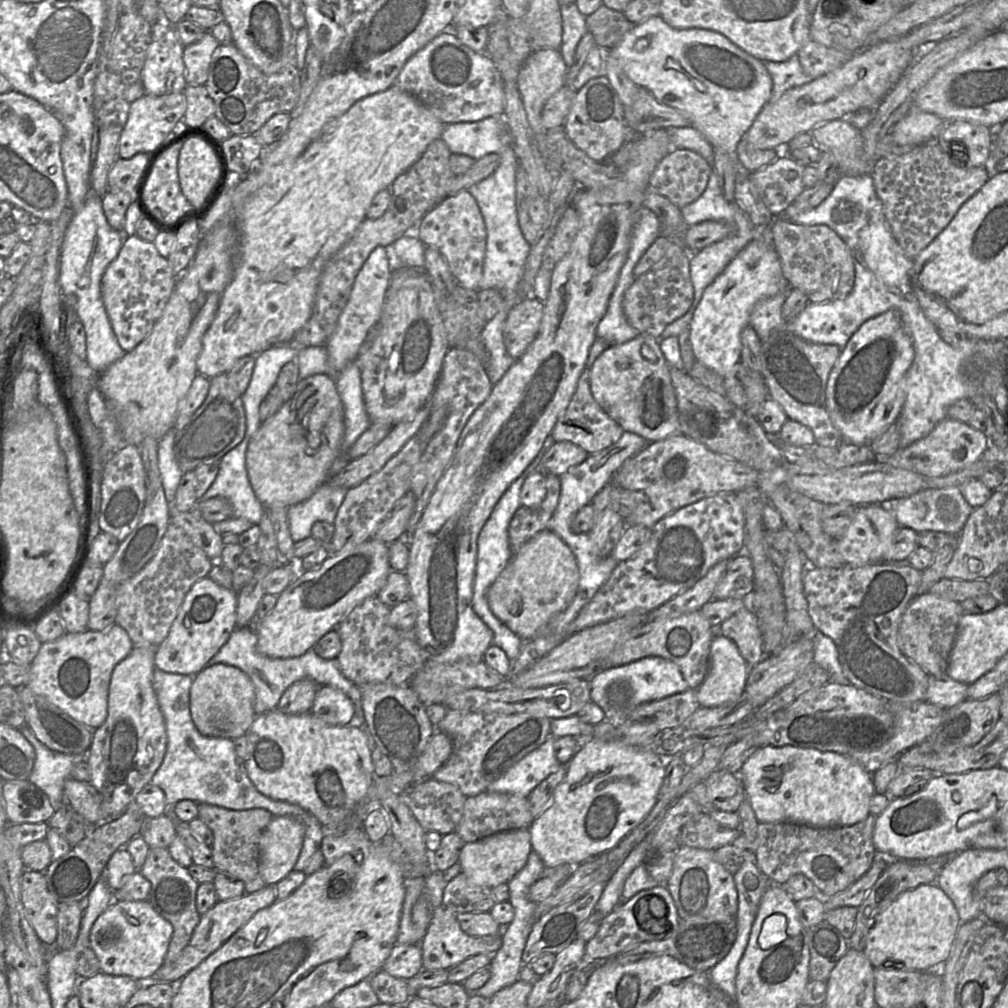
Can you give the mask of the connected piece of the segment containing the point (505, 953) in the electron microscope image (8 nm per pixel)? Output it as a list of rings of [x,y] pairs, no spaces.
[[[532,850],[523,868],[506,883],[509,889],[508,902],[510,902],[514,909],[514,918],[502,930],[503,943],[501,948],[492,956],[492,960],[489,965],[491,971],[489,980],[485,983],[485,985],[477,989],[472,994],[491,999],[498,991],[519,980],[519,972],[523,966],[523,950],[532,926],[536,921],[537,903],[530,900],[529,890],[530,887],[543,876],[544,869],[545,867],[541,858],[535,851]]]

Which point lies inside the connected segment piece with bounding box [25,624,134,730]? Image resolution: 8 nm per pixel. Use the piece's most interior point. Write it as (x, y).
(73, 672)

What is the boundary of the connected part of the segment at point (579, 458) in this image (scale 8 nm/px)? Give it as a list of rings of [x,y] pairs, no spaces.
[[[556,442],[544,454],[536,471],[540,471],[545,475],[560,476],[570,467],[582,463],[588,455],[584,449],[571,442]]]

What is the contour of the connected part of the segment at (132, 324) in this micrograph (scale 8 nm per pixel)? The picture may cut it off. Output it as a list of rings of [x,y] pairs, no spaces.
[[[136,234],[125,237],[117,257],[108,265],[101,279],[101,294],[113,331],[120,347],[133,350],[151,332],[173,292],[177,282],[167,258],[161,256],[153,242],[147,242]]]

